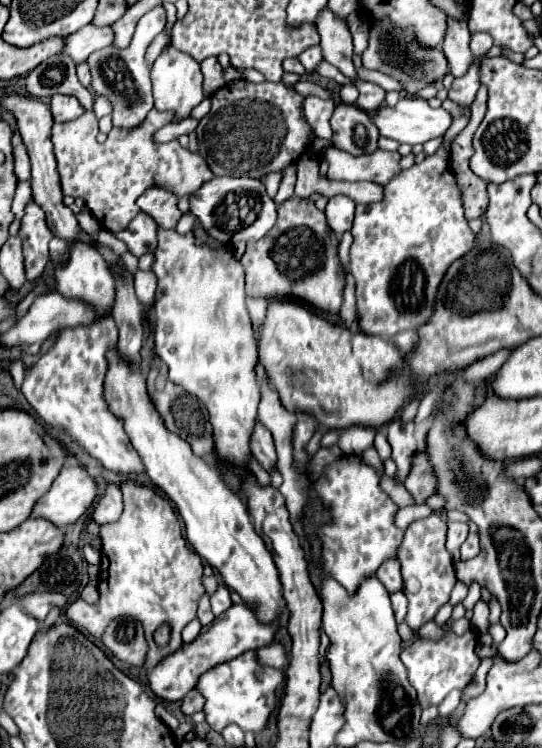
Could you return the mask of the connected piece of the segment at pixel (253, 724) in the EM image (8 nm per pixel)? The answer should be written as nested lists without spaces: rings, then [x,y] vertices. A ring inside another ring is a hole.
[[[249,650],[235,660],[217,664],[215,668],[203,672],[195,686],[205,698],[207,722],[215,732],[221,732],[227,724],[237,724],[241,730],[257,732],[265,726],[269,714],[281,698],[283,690],[283,672],[257,664],[255,652]]]

